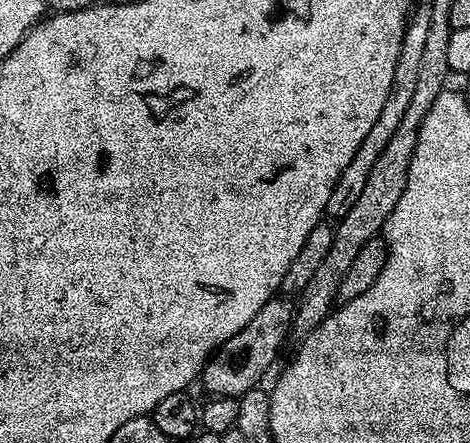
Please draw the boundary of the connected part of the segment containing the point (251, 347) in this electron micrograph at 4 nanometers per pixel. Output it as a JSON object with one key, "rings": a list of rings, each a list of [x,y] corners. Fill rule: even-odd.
{"rings":[[[273,298],[250,318],[250,322],[234,338],[230,338],[219,348],[216,355],[204,365],[202,381],[209,397],[230,396],[239,398],[261,383],[260,379],[268,372],[268,367],[276,360],[284,339],[289,339],[294,315],[293,301],[288,298]]]}

